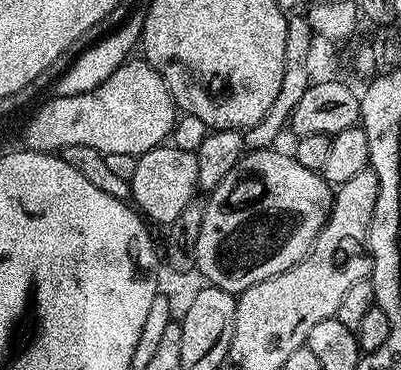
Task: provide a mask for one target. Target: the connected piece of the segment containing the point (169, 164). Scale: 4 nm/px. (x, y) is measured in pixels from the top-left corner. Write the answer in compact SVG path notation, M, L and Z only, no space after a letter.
M161 145L142 153L134 165L131 202L137 212L153 224L155 224L154 222L161 223L161 225L172 223L174 217L178 217L178 213L182 213L183 207L190 205L190 201L197 198L200 186L198 181L200 162L195 150L187 151L184 147L168 146Z

